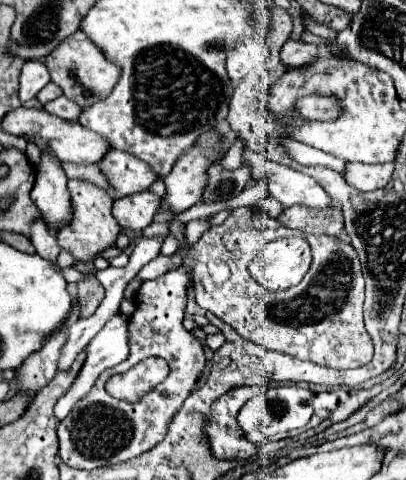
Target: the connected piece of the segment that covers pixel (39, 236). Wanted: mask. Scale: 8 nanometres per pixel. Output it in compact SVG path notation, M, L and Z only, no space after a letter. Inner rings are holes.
M36 221L32 225L32 239L30 241L32 241L32 245L36 247L36 253L42 259L46 259L50 263L56 263L60 247L56 245L56 235L48 233L48 229L46 229L46 225L42 221Z

